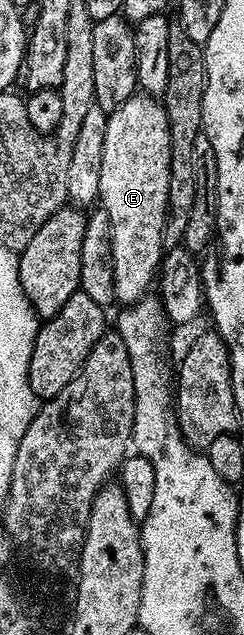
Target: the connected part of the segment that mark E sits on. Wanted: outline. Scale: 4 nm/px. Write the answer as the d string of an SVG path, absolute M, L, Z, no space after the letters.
M147 94L132 96L118 110L108 113L106 146L102 146L102 182L99 207L110 214L114 294L121 305L133 304L153 287L164 247L164 219L168 213L166 190L170 190L170 130L163 103Z

